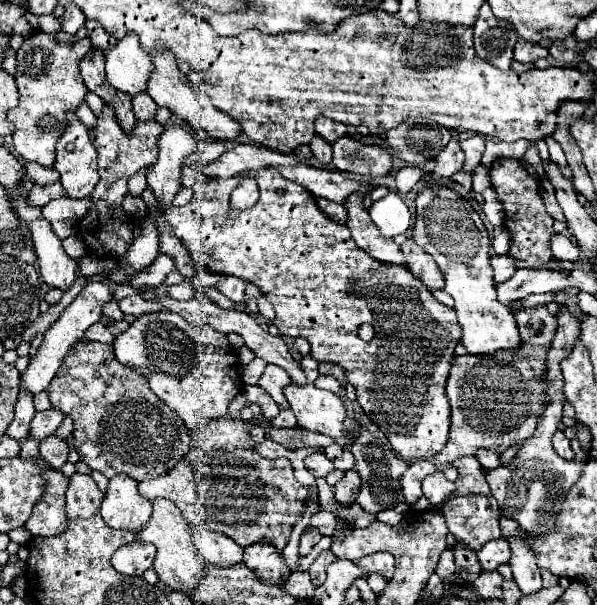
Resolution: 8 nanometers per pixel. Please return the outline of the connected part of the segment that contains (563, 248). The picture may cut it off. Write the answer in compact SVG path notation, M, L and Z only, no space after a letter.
M557 234L555 240L551 240L551 250L555 258L567 260L567 262L579 262L579 256L581 256L579 248L575 248L575 244L563 234Z

